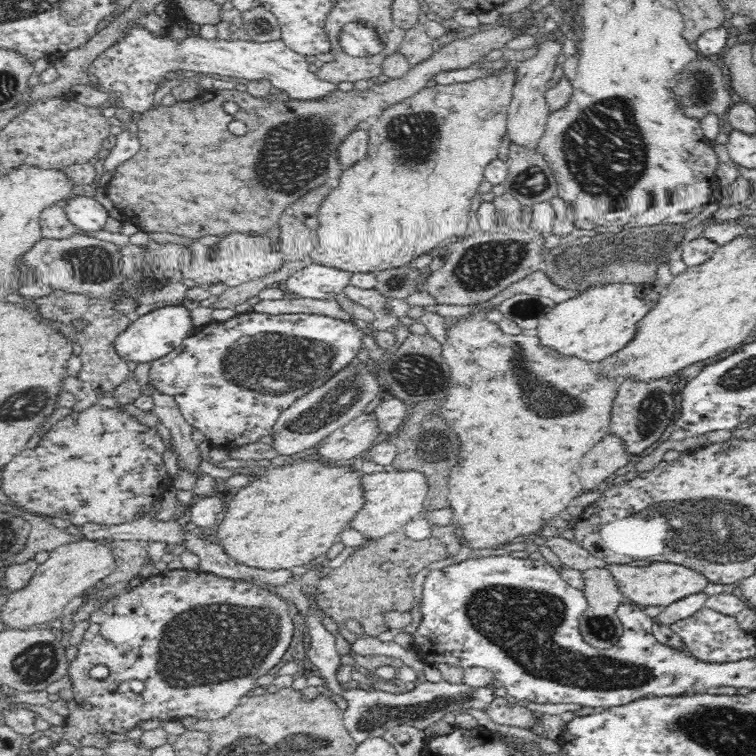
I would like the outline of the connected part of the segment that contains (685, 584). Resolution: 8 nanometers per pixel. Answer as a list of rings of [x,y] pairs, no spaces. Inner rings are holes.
[[[653,562],[648,566],[630,566],[629,563],[606,563],[605,567],[618,579],[624,595],[640,607],[666,606],[691,594],[704,592],[710,579],[697,570],[669,562]]]

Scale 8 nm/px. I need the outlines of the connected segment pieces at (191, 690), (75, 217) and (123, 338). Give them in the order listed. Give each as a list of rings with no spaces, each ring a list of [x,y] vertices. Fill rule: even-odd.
[[[184,569],[177,571],[161,570],[161,573],[147,578],[141,578],[140,582],[130,589],[130,592],[120,592],[118,595],[110,599],[108,602],[102,605],[102,608],[98,608],[94,614],[89,618],[90,628],[86,630],[82,642],[78,644],[78,651],[75,658],[72,658],[70,662],[68,672],[68,682],[70,682],[71,689],[73,690],[73,696],[66,701],[66,718],[63,718],[63,738],[66,743],[72,744],[72,746],[78,748],[98,748],[98,750],[108,751],[110,746],[114,746],[114,734],[116,736],[122,736],[122,734],[130,734],[134,728],[138,728],[142,722],[150,720],[150,718],[156,718],[156,720],[179,720],[182,718],[201,718],[218,720],[230,716],[235,708],[240,704],[247,692],[250,690],[257,691],[256,682],[268,672],[272,670],[278,661],[284,656],[288,646],[290,646],[293,638],[293,624],[294,621],[288,614],[288,610],[291,605],[288,601],[282,599],[279,595],[272,593],[264,587],[254,585],[240,581],[240,579],[229,579],[221,577],[216,574],[210,574],[209,572],[201,571],[198,569]],[[118,612],[130,612],[130,618],[136,620],[138,624],[138,636],[136,640],[128,642],[128,644],[116,644],[108,638],[104,638],[102,634],[102,626],[112,618],[116,616]],[[98,666],[104,666],[108,668],[108,676],[106,678],[90,678],[89,672],[92,668],[98,668]],[[132,682],[142,682],[142,690],[140,692],[134,692],[130,686]]]
[[[78,196],[66,199],[62,205],[70,222],[84,231],[100,230],[109,217],[106,208],[93,198]]]
[[[188,301],[175,302],[169,305],[157,306],[135,321],[130,322],[126,332],[116,338],[116,349],[126,360],[137,363],[150,362],[167,355],[173,348],[179,347],[190,337],[194,324],[192,323],[192,305]]]

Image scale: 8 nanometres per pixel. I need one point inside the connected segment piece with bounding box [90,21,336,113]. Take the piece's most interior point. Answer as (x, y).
(133, 67)

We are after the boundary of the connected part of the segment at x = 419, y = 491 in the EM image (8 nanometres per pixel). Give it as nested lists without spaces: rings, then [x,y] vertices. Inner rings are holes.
[[[407,467],[401,471],[382,471],[365,475],[364,487],[366,506],[356,514],[350,525],[364,533],[366,537],[375,539],[400,535],[407,522],[419,518],[429,494],[426,474],[419,469]]]

